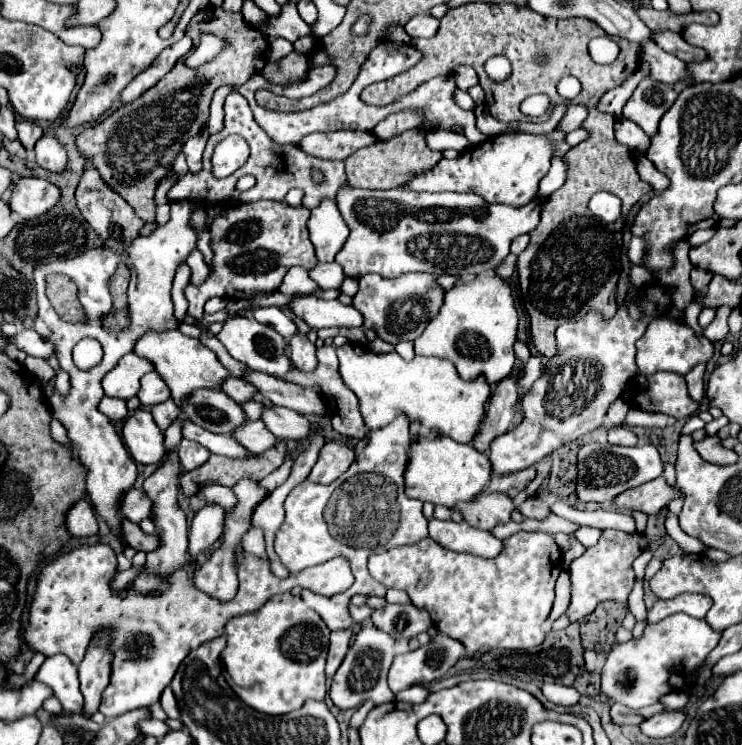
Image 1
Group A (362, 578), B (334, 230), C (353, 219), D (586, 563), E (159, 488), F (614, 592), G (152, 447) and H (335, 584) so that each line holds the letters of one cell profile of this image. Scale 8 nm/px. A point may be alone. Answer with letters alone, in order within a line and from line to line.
A
B
C
D F
E
G
H

